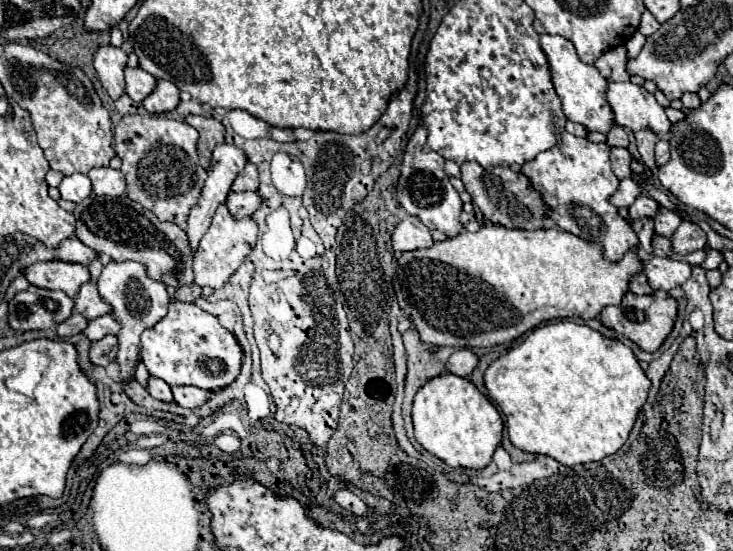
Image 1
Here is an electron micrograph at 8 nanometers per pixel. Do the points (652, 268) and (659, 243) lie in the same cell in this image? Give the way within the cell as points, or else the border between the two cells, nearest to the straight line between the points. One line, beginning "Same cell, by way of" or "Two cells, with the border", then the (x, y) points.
Two cells, with the border (655, 254), (670, 256), (675, 260), (686, 259)

